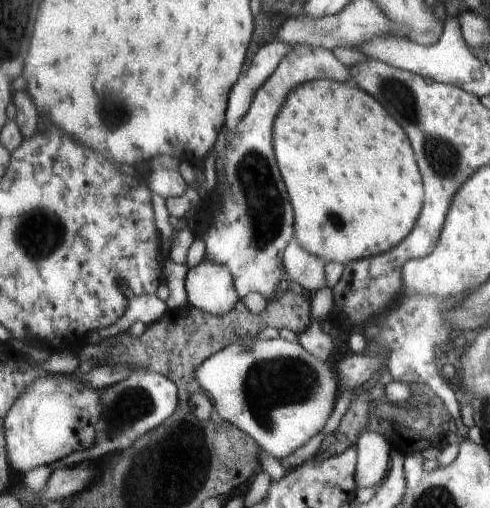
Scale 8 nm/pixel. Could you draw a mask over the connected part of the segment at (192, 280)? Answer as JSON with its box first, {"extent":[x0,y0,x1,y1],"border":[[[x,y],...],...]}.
{"extent":[185,258,240,316],"border":[[[209,258],[189,269],[185,290],[188,303],[211,316],[223,316],[240,299],[229,270]]]}

